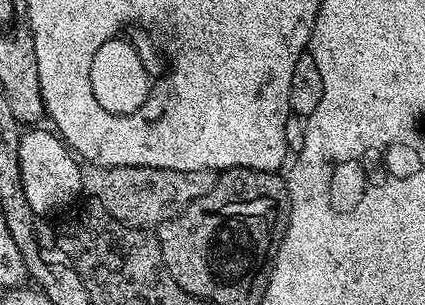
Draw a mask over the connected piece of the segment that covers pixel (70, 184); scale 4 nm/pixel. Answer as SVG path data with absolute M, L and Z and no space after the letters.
M34 127L28 133L23 132L19 138L18 158L20 159L21 179L24 183L25 198L36 211L45 217L72 204L84 189L84 174L81 164L71 153L60 137L51 130Z

